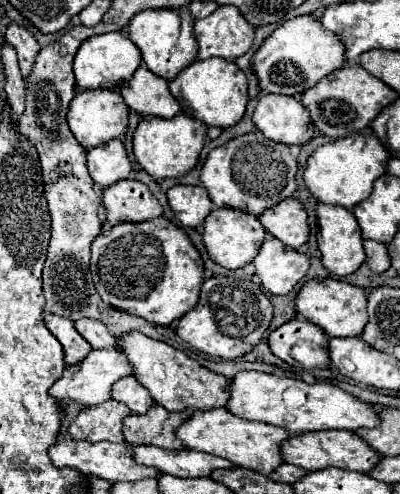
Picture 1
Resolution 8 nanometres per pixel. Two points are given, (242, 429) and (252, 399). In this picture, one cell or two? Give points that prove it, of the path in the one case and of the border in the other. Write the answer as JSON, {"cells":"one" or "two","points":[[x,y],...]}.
{"cells":"two","points":[[226,407],[234,416],[244,418],[244,420],[273,424],[274,426],[284,428],[291,435]]}

